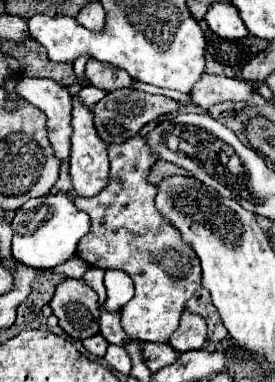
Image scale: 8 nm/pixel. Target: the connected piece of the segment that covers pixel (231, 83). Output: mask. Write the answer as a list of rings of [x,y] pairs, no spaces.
[[[203,73],[197,85],[191,89],[191,97],[199,107],[211,107],[225,101],[247,101],[255,93],[251,83],[245,83],[235,77],[225,75],[207,75]]]

